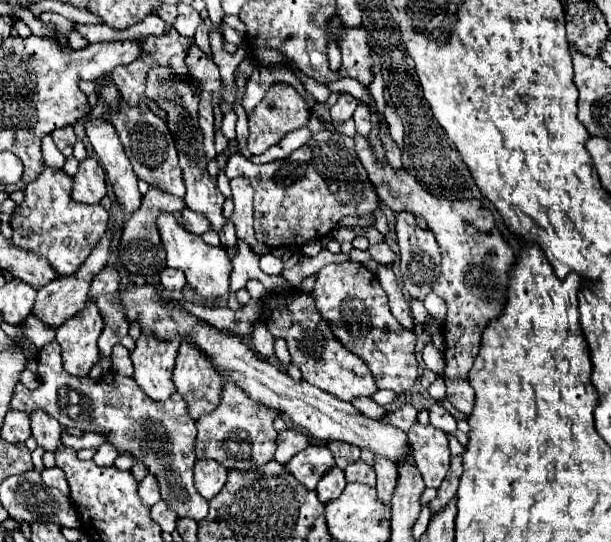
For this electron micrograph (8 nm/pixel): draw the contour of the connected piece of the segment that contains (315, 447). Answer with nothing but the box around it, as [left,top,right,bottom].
[284,444,334,490]

